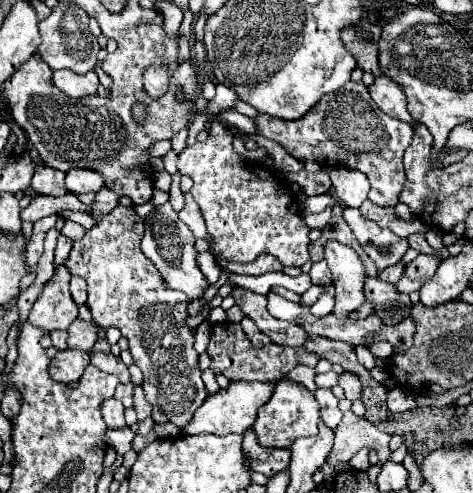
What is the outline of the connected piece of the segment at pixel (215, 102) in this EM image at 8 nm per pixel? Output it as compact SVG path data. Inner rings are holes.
M217 84L216 95L212 101L206 103L206 111L208 111L210 115L218 115L222 109L232 107L234 99L238 99L238 95L236 95L230 87L226 87L226 85L223 84Z

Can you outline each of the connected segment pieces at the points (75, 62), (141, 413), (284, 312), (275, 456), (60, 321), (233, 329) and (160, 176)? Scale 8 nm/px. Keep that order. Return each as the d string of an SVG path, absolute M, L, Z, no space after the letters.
M58 3L58 7L52 9L52 13L44 21L40 21L38 27L42 35L42 45L38 47L38 53L52 71L72 69L76 73L88 73L94 69L100 45L92 35L92 31L88 29L88 15L84 9L68 3Z
M136 387L136 391L134 391L134 409L138 413L138 421L144 421L152 413L152 405L148 405L148 401L146 401L140 387Z
M270 289L270 293L266 295L268 299L268 307L270 307L270 313L276 317L276 319L284 319L284 321L292 321L294 317L306 317L306 321L312 321L312 315L308 313L308 307L302 307L298 303L292 303L288 299L284 299L282 295L274 293Z
M248 429L243 435L242 449L250 459L250 465L254 471L264 473L266 477L272 477L280 471L284 471L290 463L290 451L288 449L264 449L254 429Z
M64 265L56 267L52 279L42 287L28 321L32 325L42 327L46 333L52 329L68 329L70 323L76 319L78 305L68 293L68 283L72 275Z
M214 323L214 333L210 335L208 343L208 355L210 355L210 369L216 375L224 375L230 381L278 381L286 377L294 367L306 365L316 367L320 357L316 353L308 353L304 347L282 347L276 343L270 343L262 349L256 349L244 335L242 327L238 323Z
M166 170L154 174L154 186L164 192L169 191L171 182L172 176Z

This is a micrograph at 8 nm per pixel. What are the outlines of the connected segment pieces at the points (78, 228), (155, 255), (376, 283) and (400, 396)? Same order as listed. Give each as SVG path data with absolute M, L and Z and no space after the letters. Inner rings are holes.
M66 221L60 233L62 233L64 237L72 239L72 241L78 241L78 239L80 239L80 237L84 235L84 227L82 227L82 225L78 225L78 223L72 223L72 221Z
M170 203L160 205L146 217L146 233L142 239L142 253L154 263L154 267L160 271L164 281L178 291L184 291L188 297L196 299L204 293L208 287L204 275L200 273L196 265L196 251L194 251L194 235L188 229L186 223L178 219L178 213L172 209Z
M368 277L364 281L364 297L368 303L376 305L376 315L388 325L398 323L398 309L400 307L412 305L408 295L398 295L394 285L380 281L378 277Z
M394 387L394 389L388 393L386 407L388 407L388 411L392 411L392 413L402 413L402 411L406 411L406 409L414 409L414 407L416 407L416 401L414 401L414 395L412 395L412 393L406 393L404 389Z

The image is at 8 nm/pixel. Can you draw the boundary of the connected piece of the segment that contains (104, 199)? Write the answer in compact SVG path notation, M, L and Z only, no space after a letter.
M104 186L95 196L90 206L91 213L97 217L103 217L118 205L118 193Z

